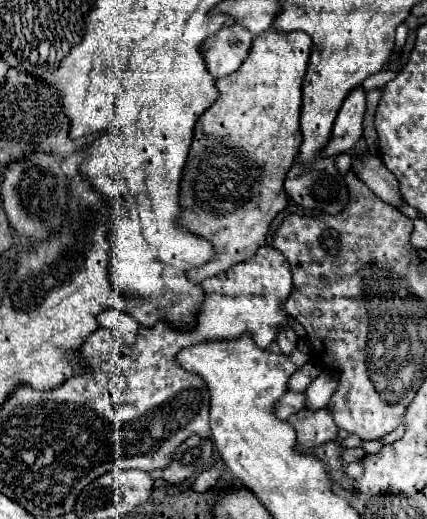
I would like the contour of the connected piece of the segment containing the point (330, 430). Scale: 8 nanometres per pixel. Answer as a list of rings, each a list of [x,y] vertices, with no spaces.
[[[301,410],[287,420],[297,432],[297,450],[309,452],[315,446],[321,446],[337,436],[337,426],[333,422],[333,414],[323,410]]]

